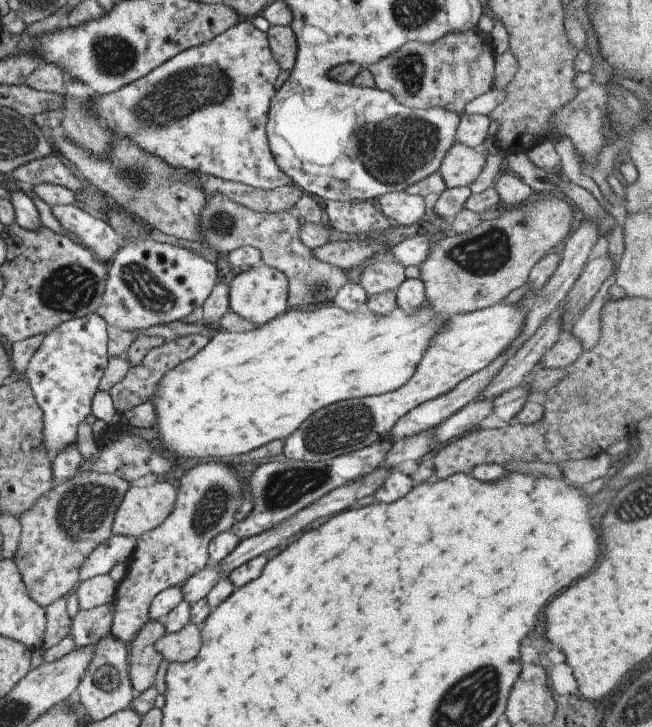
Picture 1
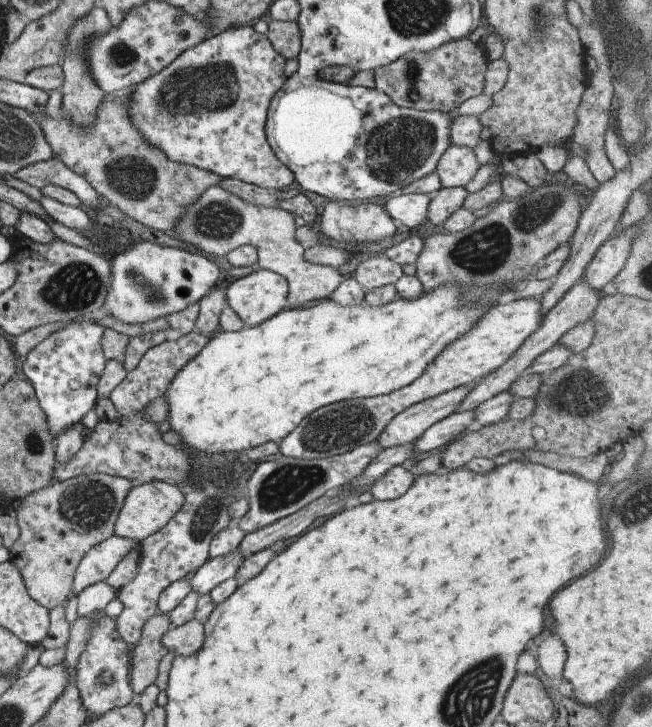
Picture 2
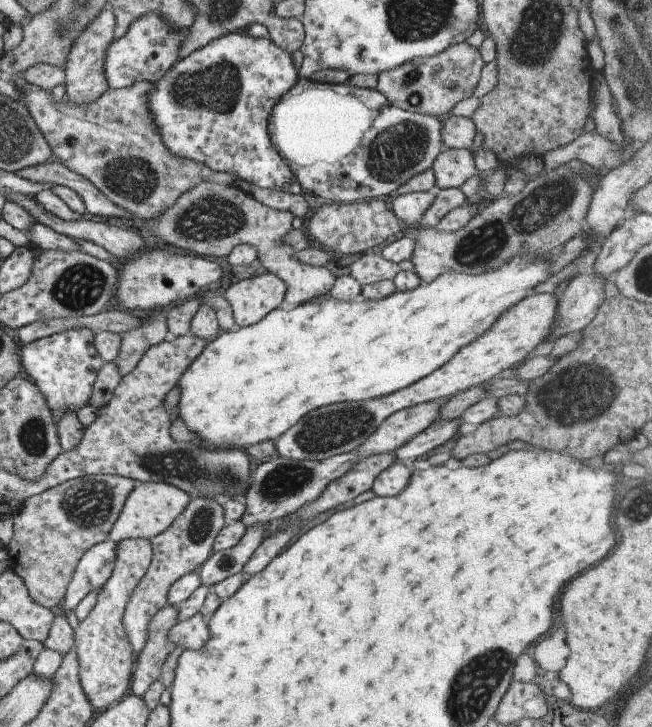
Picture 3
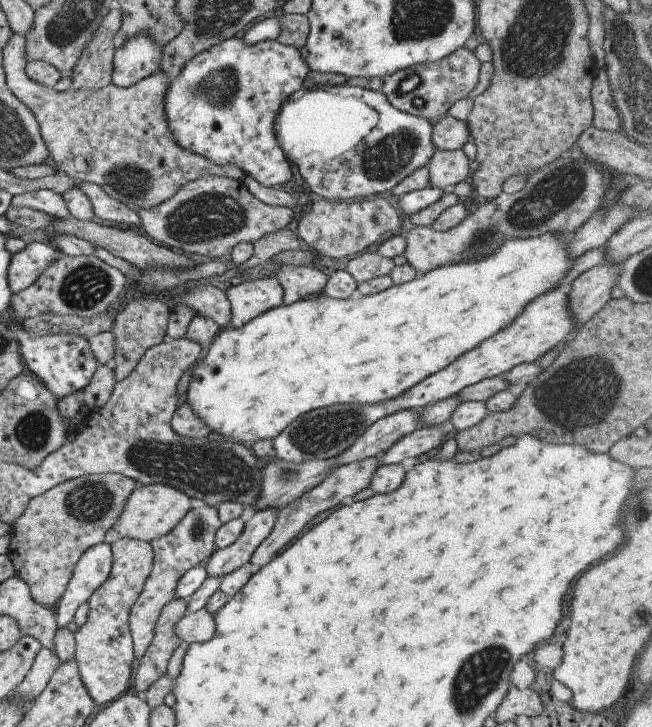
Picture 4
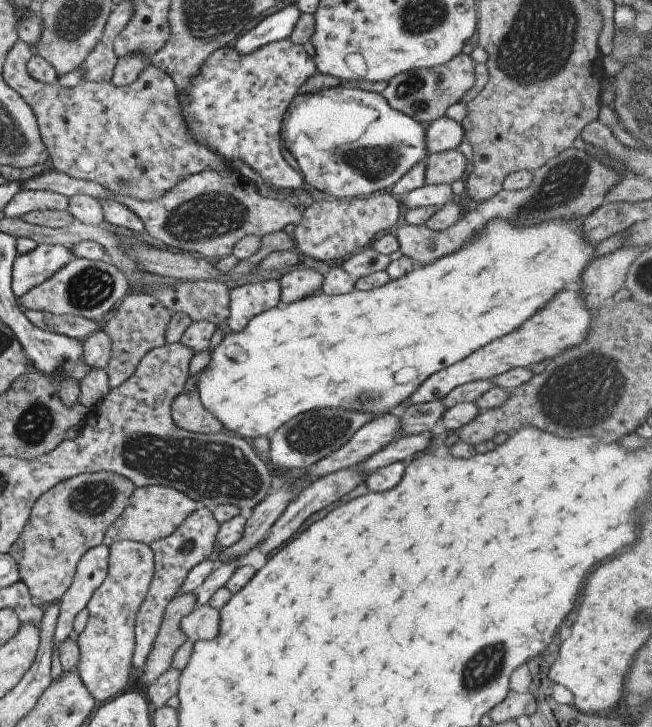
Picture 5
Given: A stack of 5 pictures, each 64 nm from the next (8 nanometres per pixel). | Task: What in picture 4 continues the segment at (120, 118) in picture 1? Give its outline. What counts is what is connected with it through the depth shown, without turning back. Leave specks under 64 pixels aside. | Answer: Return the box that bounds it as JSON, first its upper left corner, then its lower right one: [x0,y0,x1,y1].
[163,36,309,186]

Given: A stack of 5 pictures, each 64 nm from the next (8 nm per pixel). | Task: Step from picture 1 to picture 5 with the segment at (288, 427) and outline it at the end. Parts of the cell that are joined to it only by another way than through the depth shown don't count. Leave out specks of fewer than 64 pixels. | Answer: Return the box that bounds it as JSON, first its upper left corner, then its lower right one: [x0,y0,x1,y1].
[195,216,593,442]

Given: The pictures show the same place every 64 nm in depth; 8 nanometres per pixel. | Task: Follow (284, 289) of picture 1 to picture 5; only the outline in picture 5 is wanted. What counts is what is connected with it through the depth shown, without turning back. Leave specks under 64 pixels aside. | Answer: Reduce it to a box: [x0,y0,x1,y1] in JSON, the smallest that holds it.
[224,280,280,332]

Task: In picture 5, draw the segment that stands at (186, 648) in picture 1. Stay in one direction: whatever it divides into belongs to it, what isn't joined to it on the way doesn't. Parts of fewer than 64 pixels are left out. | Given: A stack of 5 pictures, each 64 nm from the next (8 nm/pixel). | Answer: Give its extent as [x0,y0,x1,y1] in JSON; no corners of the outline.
[179,604,219,642]

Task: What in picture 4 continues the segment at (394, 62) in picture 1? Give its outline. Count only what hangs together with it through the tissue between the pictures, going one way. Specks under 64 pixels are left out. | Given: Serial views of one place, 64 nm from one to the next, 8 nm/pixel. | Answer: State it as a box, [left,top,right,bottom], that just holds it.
[379,46,481,125]

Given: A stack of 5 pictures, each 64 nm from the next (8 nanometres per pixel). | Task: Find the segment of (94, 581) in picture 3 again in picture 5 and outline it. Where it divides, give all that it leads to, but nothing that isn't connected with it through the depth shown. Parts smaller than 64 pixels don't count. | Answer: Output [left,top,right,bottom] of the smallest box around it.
[53,543,108,646]

